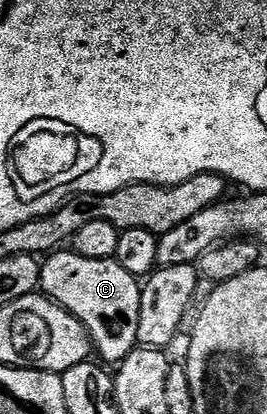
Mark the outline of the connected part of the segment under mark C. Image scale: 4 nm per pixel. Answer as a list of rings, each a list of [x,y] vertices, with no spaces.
[[[55,251],[42,262],[39,284],[46,296],[62,309],[69,310],[87,328],[94,352],[100,353],[104,362],[121,362],[140,344],[137,329],[141,310],[141,285],[118,261],[85,259],[70,251]]]

